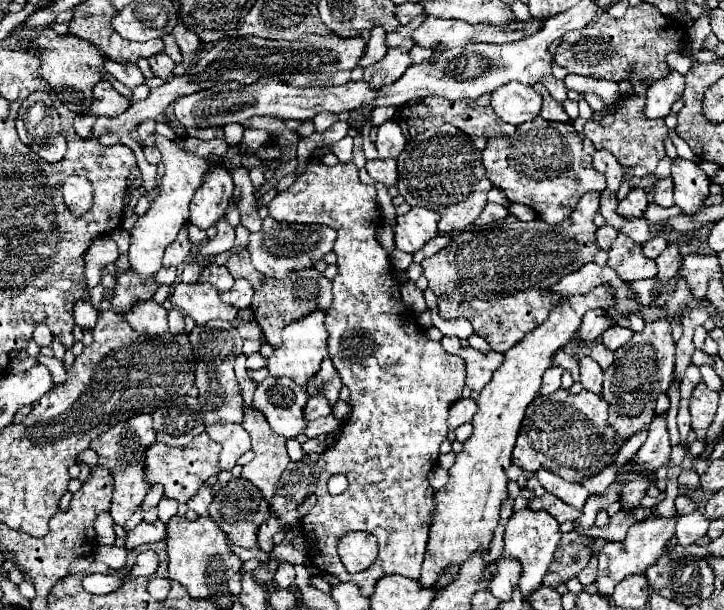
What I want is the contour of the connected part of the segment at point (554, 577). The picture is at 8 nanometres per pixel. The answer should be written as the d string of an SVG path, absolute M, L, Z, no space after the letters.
M574 531L564 533L564 539L560 539L560 547L555 551L554 559L543 579L543 584L554 588L565 584L572 577L577 577L578 571L584 569L592 557L592 553L588 553L586 549L590 543L592 543L592 537L580 539Z

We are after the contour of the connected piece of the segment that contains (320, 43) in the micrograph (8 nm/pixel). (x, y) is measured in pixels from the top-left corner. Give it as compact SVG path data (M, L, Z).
M306 35L296 41L270 41L270 39L262 39L262 37L238 37L228 43L218 41L208 51L200 51L198 59L188 67L186 75L172 77L164 85L150 89L150 95L144 101L132 103L122 115L98 117L88 139L98 141L102 135L110 133L110 135L116 135L122 145L128 145L130 149L134 149L144 185L143 149L130 137L130 133L134 129L138 129L138 125L142 125L144 121L158 119L174 99L178 99L182 95L196 93L200 89L210 89L218 83L228 83L228 81L254 83L256 79L264 79L264 77L272 77L278 81L290 81L298 75L320 75L320 73L332 73L332 71L340 71L340 69L354 69L360 55L364 53L364 47L366 47L366 41L362 41L360 37L340 39L336 35L330 35L330 37Z

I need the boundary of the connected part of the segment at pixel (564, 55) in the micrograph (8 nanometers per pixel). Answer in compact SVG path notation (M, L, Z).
M652 3L628 7L626 15L620 19L614 19L606 11L602 11L596 23L590 23L580 31L572 31L562 39L554 53L554 63L562 67L568 65L568 73L594 79L610 79L616 83L630 81L632 85L646 81L654 83L658 79L664 79L672 71L666 63L666 55L682 51L686 39L686 33L682 29L674 29L674 33L670 35L666 27L682 25L662 15Z

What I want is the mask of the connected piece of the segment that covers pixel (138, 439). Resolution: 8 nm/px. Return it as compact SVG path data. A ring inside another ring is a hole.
M148 413L136 415L134 419L128 419L128 423L120 423L92 441L92 449L98 453L98 463L102 467L108 467L112 475L116 475L112 507L110 507L110 515L116 525L124 525L130 519L130 515L142 503L144 495L150 489L150 485L144 483L144 477L142 477L144 463L140 463L140 459L144 459L144 447L148 447L148 443L154 443L154 441L156 441L156 435L152 431L152 415Z

